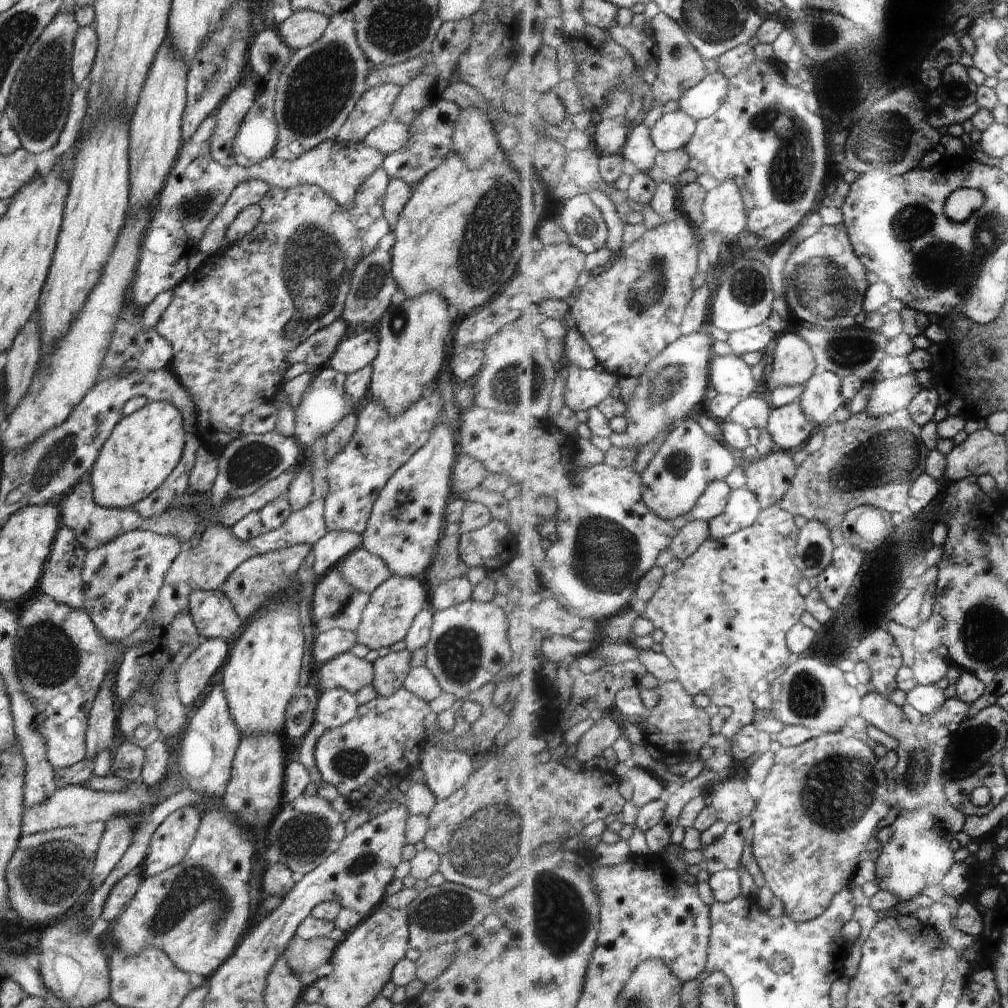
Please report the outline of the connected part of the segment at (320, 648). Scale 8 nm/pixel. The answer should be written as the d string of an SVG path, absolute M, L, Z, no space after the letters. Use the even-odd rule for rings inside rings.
M344 629L316 632L313 636L313 661L325 663L342 653L350 652L358 644L356 634Z

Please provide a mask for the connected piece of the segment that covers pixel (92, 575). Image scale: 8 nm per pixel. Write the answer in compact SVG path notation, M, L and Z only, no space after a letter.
M134 529L87 551L81 572L84 609L101 637L119 648L149 617L166 573L183 548L176 537Z

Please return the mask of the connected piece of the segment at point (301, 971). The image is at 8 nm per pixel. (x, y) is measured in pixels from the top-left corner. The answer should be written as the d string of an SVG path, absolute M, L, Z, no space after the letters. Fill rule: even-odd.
M295 934L290 939L282 957L298 977L304 987L303 991L314 984L321 984L316 970L331 962L336 945L337 943L328 936L305 939Z

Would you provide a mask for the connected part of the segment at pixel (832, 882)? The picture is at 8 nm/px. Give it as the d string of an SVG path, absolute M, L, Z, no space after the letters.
M840 732L814 738L798 748L782 746L766 782L766 796L754 814L753 853L768 885L783 902L784 914L800 922L816 920L831 907L835 896L852 884L862 852L880 830L880 822L892 812L890 796L888 776L880 758L858 738L848 738Z

